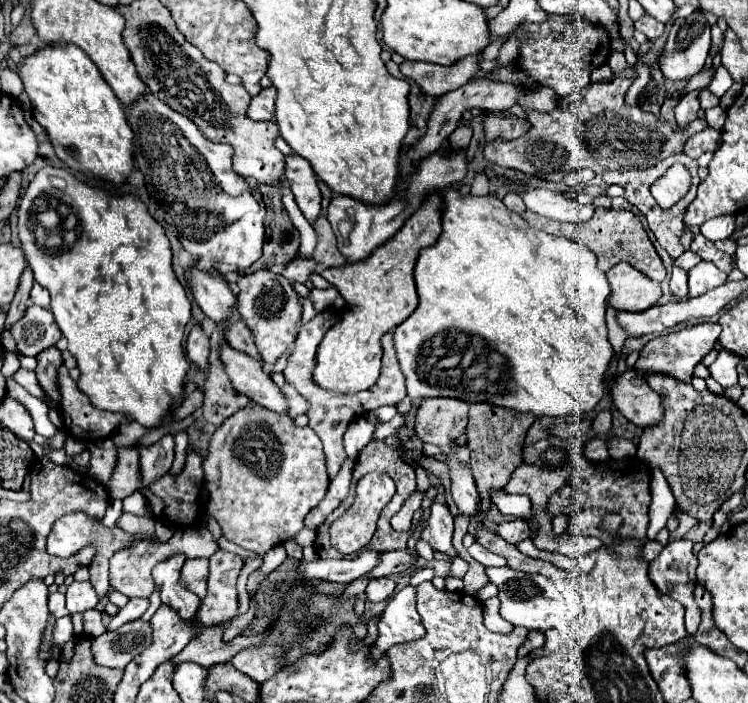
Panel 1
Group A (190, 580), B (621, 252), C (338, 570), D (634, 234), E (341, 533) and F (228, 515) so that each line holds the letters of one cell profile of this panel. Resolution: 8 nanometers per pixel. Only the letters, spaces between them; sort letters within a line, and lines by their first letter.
A
B D
C
E
F

